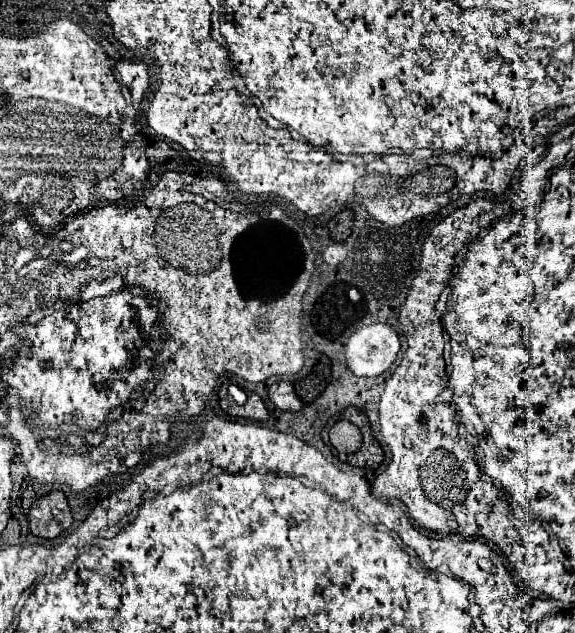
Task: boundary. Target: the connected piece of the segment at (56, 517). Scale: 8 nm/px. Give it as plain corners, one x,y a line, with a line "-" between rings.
61,490
49,492
43,498
35,500
29,510
29,528
35,536
41,538
57,538
71,526
71,510
67,498

